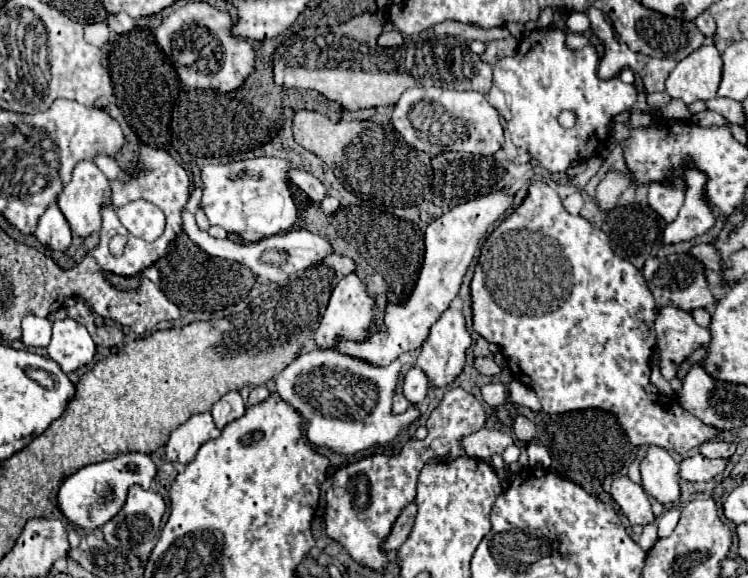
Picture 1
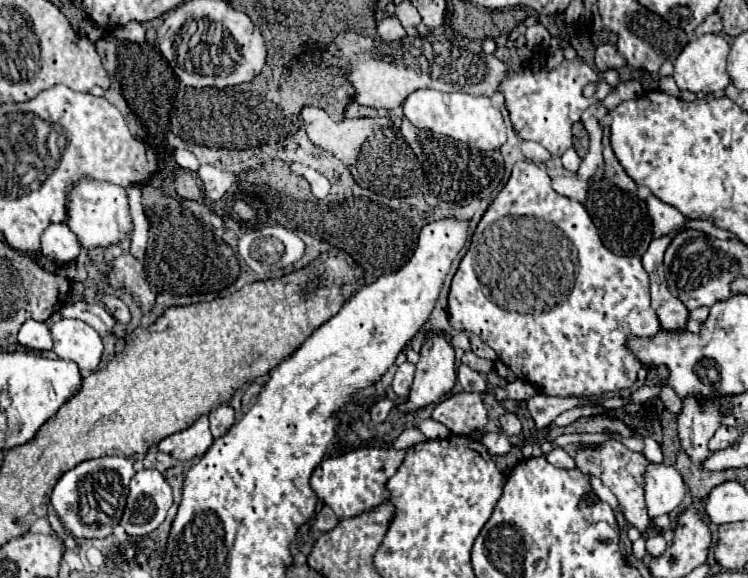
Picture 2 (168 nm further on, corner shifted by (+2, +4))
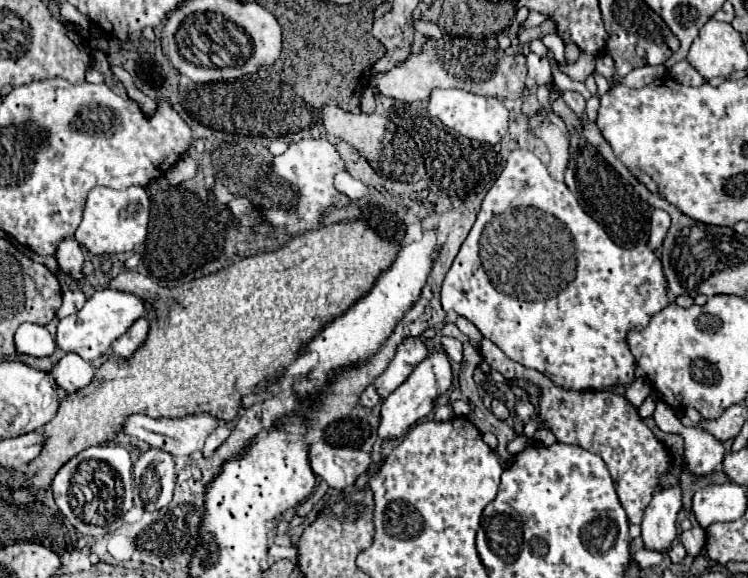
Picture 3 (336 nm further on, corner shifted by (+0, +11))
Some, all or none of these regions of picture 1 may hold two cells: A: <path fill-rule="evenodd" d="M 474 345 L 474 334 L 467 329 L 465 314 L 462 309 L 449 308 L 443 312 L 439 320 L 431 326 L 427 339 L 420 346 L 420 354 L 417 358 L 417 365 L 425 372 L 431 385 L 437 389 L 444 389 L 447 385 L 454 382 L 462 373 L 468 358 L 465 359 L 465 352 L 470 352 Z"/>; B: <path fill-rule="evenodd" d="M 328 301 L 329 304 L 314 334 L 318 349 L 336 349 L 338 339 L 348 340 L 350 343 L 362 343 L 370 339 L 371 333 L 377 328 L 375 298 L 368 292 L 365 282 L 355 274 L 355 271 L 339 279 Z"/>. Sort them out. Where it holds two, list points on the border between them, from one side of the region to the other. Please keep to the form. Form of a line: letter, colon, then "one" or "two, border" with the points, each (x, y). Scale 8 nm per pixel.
A: one
B: one

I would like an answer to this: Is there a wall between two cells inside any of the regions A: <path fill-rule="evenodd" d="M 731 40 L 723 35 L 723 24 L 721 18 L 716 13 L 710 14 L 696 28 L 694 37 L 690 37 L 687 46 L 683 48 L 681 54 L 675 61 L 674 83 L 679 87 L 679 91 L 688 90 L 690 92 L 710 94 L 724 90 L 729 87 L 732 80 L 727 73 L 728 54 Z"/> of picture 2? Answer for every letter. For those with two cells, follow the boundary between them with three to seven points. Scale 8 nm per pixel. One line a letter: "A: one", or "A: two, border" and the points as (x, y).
A: two, border (722, 34), (709, 32), (695, 35)

